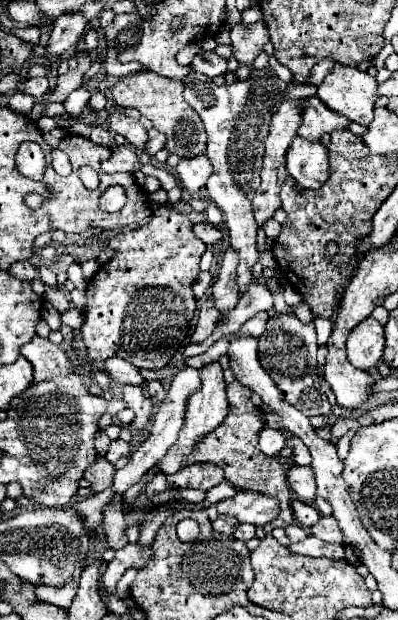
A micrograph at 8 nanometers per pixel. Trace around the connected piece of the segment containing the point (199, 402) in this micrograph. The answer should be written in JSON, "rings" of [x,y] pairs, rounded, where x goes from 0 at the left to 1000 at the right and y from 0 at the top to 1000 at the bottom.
{"rings":[[[528,584],[528,587],[508,590],[497,600],[508,610],[508,623],[492,629],[492,635],[482,635],[467,645],[467,674],[462,674],[457,694],[447,697],[447,710],[437,713],[437,719],[417,729],[417,735],[397,748],[407,765],[437,765],[437,745],[457,745],[482,729],[492,710],[503,710],[518,697],[533,697],[538,690],[548,690],[558,684],[558,677],[568,674],[573,645],[568,645],[568,616],[558,610],[558,590],[548,584]]]}

